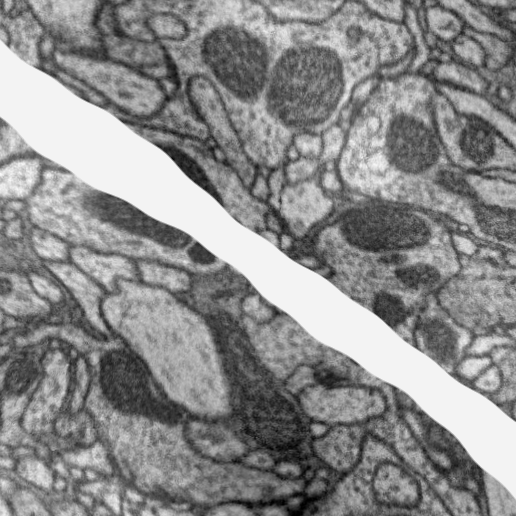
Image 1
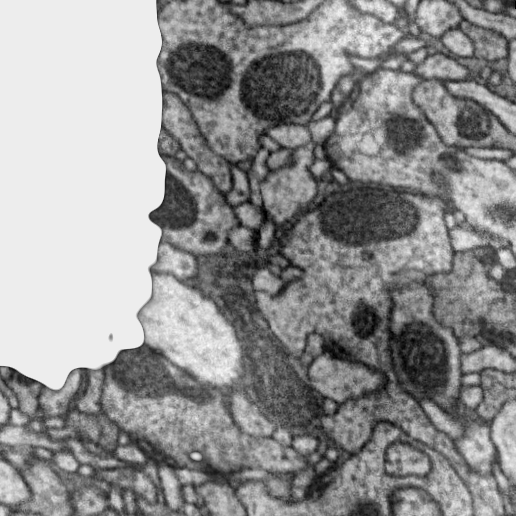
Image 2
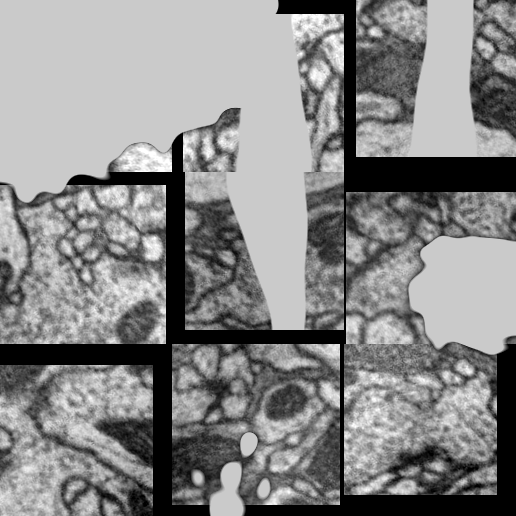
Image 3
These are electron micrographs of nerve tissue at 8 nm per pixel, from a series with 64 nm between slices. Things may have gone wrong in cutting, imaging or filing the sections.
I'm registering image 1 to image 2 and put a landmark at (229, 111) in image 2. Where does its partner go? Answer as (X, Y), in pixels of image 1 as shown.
(259, 107)

